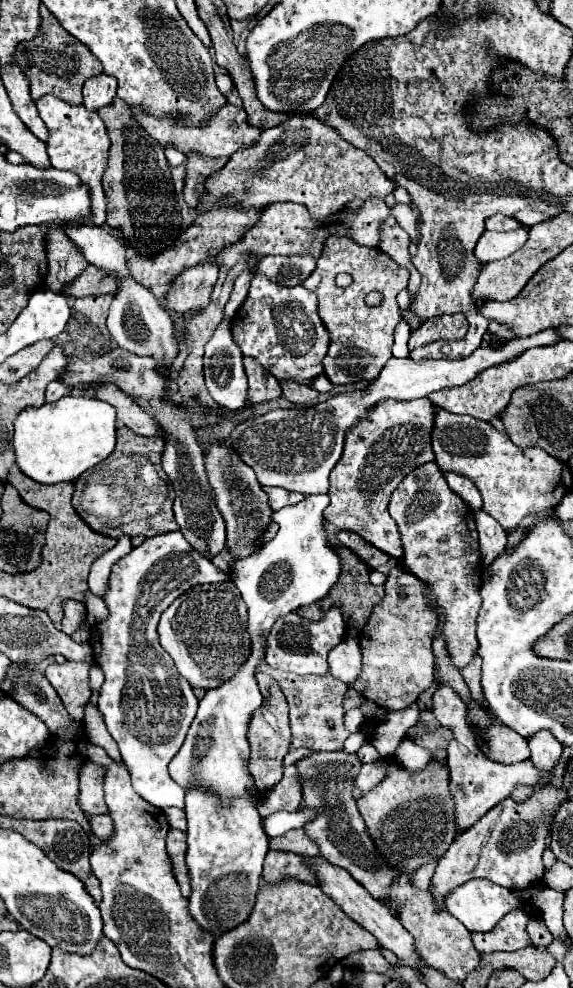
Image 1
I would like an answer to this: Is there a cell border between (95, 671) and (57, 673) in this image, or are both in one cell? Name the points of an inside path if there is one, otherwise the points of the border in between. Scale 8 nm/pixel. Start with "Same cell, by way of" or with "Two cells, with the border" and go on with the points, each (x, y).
Two cells, with the border (90, 703), (92, 688), (90, 686), (89, 673), (93, 662)

